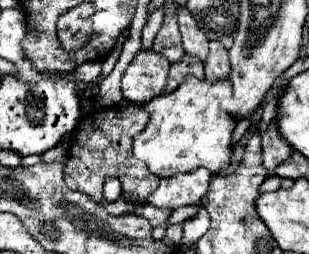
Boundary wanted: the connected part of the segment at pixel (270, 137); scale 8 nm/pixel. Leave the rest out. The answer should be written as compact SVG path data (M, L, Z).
M276 119L270 121L268 129L262 131L262 149L264 149L264 167L268 169L270 175L274 175L276 165L286 161L286 153L290 153L288 143L276 135Z

